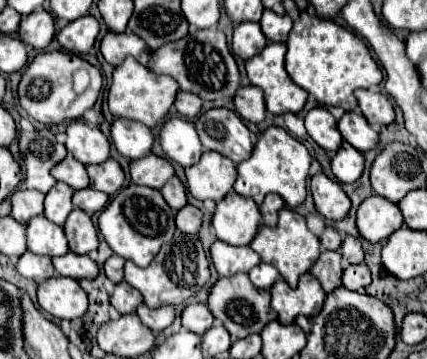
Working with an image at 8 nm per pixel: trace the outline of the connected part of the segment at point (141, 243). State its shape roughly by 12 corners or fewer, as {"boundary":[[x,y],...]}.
{"boundary":[[129,184],[101,212],[109,248],[149,266],[175,234],[159,190]]}

